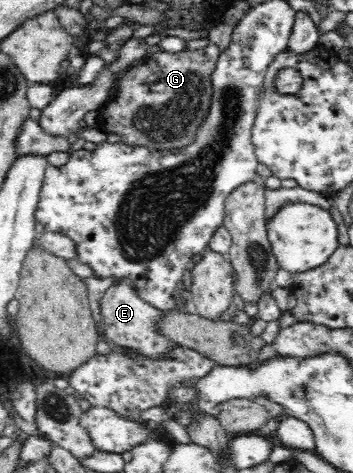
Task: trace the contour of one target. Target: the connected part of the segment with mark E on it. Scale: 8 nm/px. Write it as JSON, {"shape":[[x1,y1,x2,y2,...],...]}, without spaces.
{"shape":[[116,278,116,282,102,294,99,308,103,318,104,334,119,347,136,352,140,357,148,360,162,360,162,358,170,356,170,352,181,347,180,344,172,341,160,331,160,324,164,320,164,311,140,297,140,293,136,291,135,282,131,278]]}

